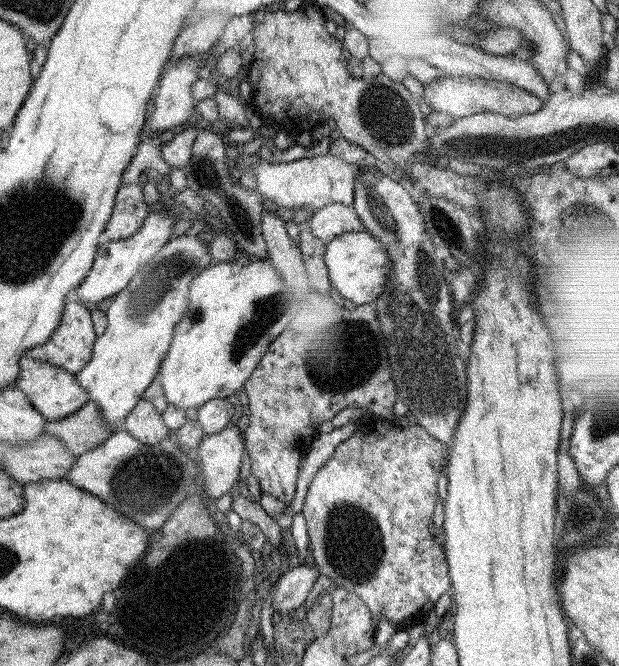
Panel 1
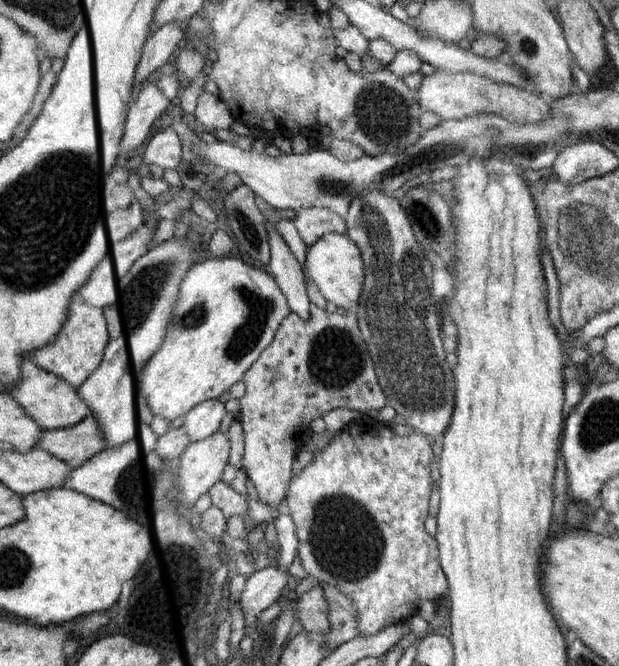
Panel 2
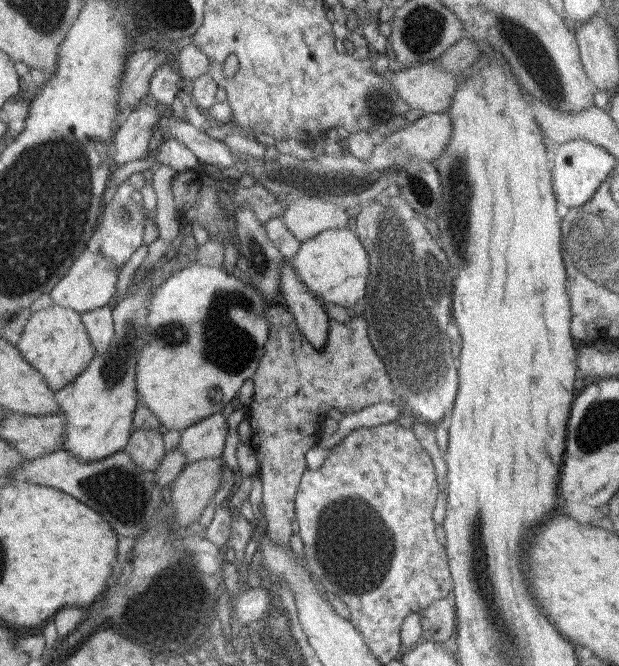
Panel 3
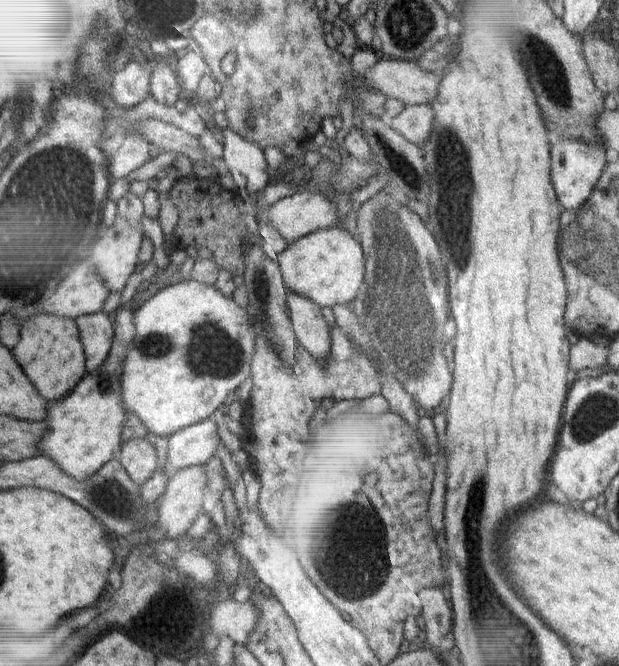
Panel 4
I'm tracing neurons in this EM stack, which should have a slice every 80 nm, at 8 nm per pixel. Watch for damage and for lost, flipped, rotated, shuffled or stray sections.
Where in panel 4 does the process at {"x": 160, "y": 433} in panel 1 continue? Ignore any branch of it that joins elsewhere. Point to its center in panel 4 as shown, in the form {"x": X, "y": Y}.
{"x": 139, "y": 457}

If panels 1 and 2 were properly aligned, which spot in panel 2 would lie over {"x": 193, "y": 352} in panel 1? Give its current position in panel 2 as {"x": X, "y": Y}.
{"x": 194, "y": 349}

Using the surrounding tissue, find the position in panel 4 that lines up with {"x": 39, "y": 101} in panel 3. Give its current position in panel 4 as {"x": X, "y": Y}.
{"x": 44, "y": 106}

